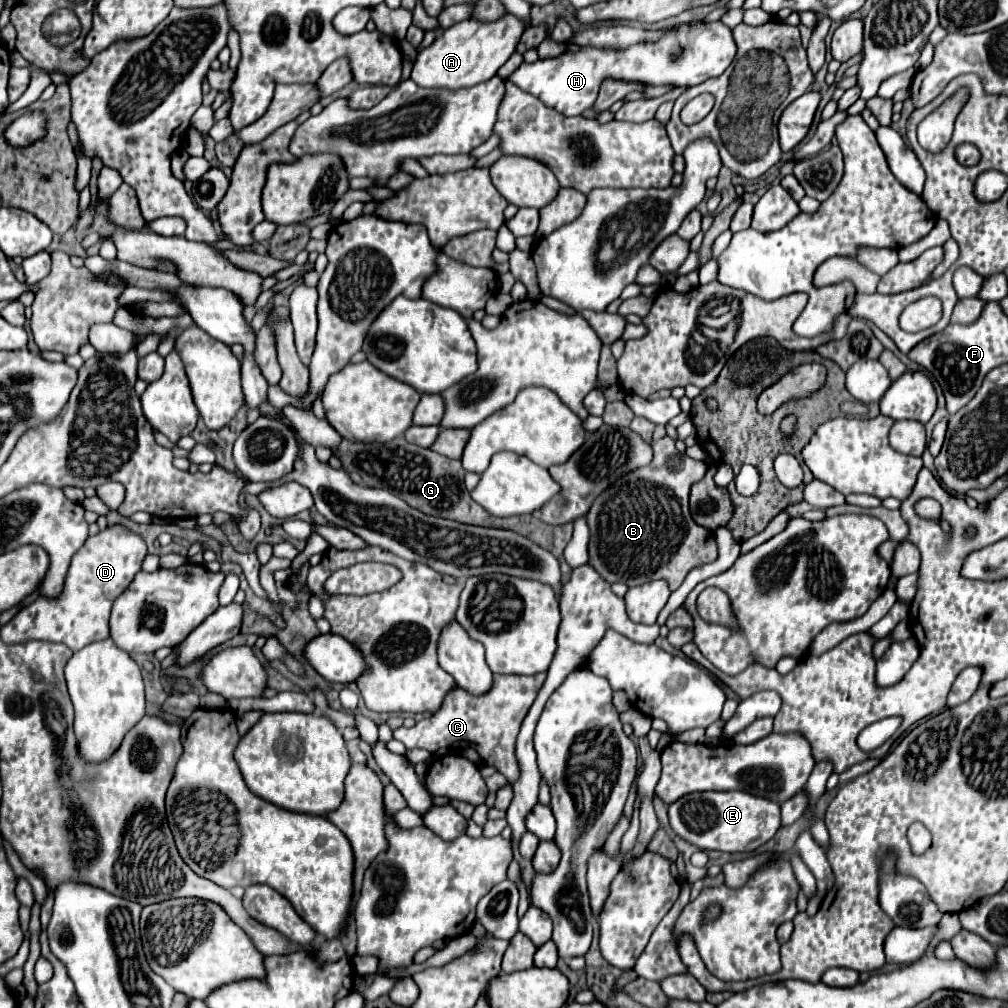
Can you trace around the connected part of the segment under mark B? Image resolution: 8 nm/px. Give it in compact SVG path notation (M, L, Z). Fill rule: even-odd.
M634 418L630 428L652 446L654 458L648 466L618 478L592 502L586 514L590 528L588 564L610 584L624 582L632 588L652 580L666 580L670 590L676 590L694 566L718 558L714 534L698 526L688 510L690 486L704 478L708 468L704 462L680 452L668 435L662 440L652 440L652 422Z

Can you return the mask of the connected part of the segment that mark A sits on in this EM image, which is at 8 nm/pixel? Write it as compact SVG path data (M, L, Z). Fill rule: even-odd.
M504 14L496 22L476 22L476 18L468 18L450 26L438 36L428 48L422 48L418 54L418 66L414 64L412 78L422 88L468 88L480 82L490 80L498 68L516 52L516 44L528 24L514 14Z

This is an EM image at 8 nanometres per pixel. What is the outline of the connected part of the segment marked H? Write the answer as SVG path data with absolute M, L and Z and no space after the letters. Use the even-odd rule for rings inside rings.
M690 22L680 24L676 28L664 28L666 32L656 42L638 42L624 50L616 48L596 48L596 46L582 46L578 52L564 52L556 58L538 60L534 64L524 62L508 80L516 82L516 86L522 86L522 90L528 90L532 96L540 98L548 108L554 108L556 112L564 116L580 116L598 96L600 84L606 78L612 80L624 80L624 82L638 82L644 86L696 86L710 78L716 78L724 74L724 70L732 64L736 56L736 42L732 36L732 30L724 26L722 22Z

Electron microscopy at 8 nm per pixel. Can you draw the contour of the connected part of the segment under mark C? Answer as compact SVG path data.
M536 674L534 678L524 676L494 676L494 686L484 698L472 698L466 690L452 690L440 710L416 722L412 728L398 728L394 730L394 738L400 740L406 748L424 748L428 752L438 752L440 748L448 750L462 750L474 748L480 758L500 770L508 782L516 782L518 766L514 756L514 742L520 730L520 722L524 714L530 710L540 686L544 684L547 674Z

